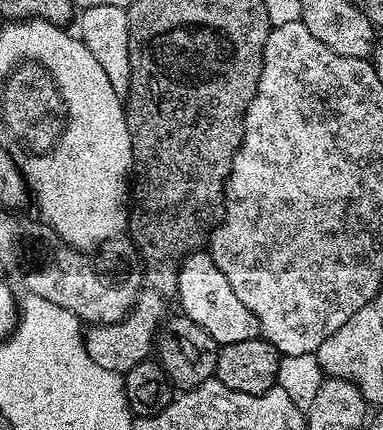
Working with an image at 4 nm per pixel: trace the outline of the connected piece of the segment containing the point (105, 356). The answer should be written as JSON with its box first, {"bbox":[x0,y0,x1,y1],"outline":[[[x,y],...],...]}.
{"bbox":[84,287,168,374],"outline":[[[146,287],[140,291],[130,313],[122,321],[89,326],[84,331],[84,344],[90,357],[94,357],[94,361],[98,361],[98,365],[102,365],[104,369],[110,369],[120,374],[128,372],[136,364],[149,358],[153,352],[157,335],[168,315],[166,303],[168,301],[165,296]]]}

